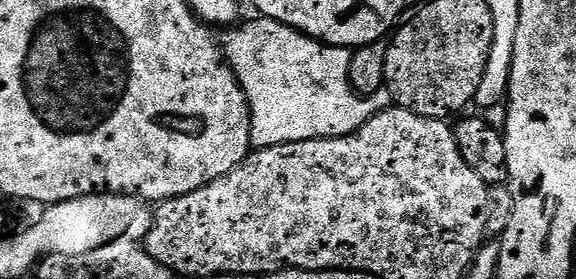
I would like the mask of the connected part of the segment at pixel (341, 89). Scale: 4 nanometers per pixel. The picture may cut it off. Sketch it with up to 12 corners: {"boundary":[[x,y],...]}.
{"boundary":[[257,17],[221,36],[250,146],[335,139],[391,106],[351,52]]}

